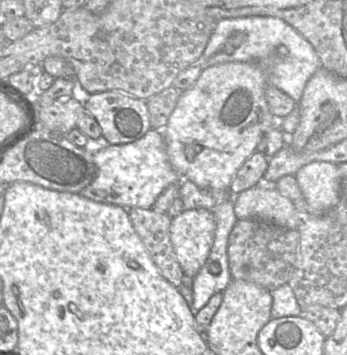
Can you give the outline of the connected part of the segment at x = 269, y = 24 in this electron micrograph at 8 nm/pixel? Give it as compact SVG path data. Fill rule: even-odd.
M272 16L225 18L217 21L201 56L201 61L205 61L203 69L226 62L256 63L263 69L266 72L268 83L288 94L297 104L288 115L277 122L277 126L286 136L292 135L299 123L299 101L307 81L314 72L322 67L319 56L312 44L284 20ZM233 32L243 32L246 39L234 52L227 54L223 51L223 45ZM281 45L287 48L285 56L276 55L276 50Z

